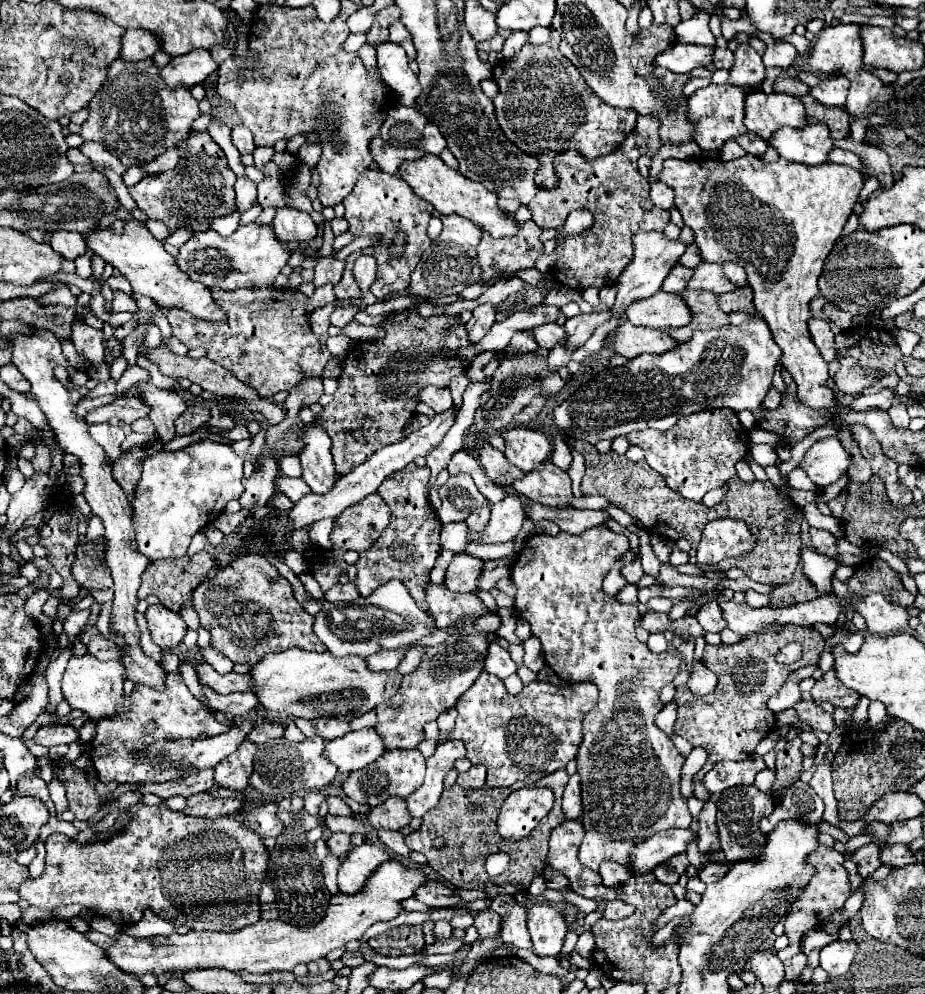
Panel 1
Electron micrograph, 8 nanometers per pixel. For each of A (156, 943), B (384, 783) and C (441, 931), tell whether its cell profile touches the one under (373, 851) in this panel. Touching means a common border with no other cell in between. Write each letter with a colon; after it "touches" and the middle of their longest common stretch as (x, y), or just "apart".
A: touches (370, 875)
B: apart
C: apart

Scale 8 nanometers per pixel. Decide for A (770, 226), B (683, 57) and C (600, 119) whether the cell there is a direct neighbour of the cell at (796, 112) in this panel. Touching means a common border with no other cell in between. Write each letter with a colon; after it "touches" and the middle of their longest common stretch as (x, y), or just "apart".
A: apart
B: apart
C: apart

